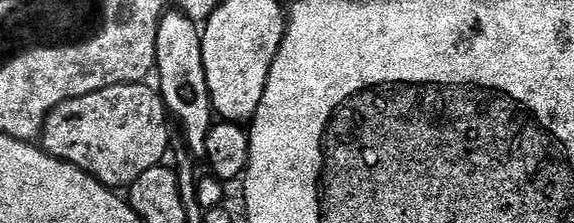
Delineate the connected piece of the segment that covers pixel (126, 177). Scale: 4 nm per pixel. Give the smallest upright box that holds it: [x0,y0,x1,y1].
[39,83,171,191]

